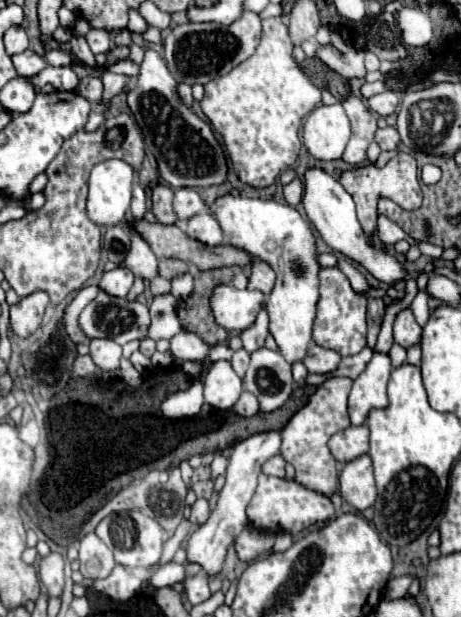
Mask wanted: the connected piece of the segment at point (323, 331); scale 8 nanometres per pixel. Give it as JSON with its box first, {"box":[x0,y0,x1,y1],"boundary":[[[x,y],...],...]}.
{"box":[313,268,367,354],"boundary":[[[321,268],[319,272],[319,304],[317,304],[317,318],[313,326],[313,340],[323,348],[335,348],[335,352],[351,352],[357,354],[365,348],[365,334],[367,334],[367,300],[361,294],[355,294],[347,276],[339,268]]]}

